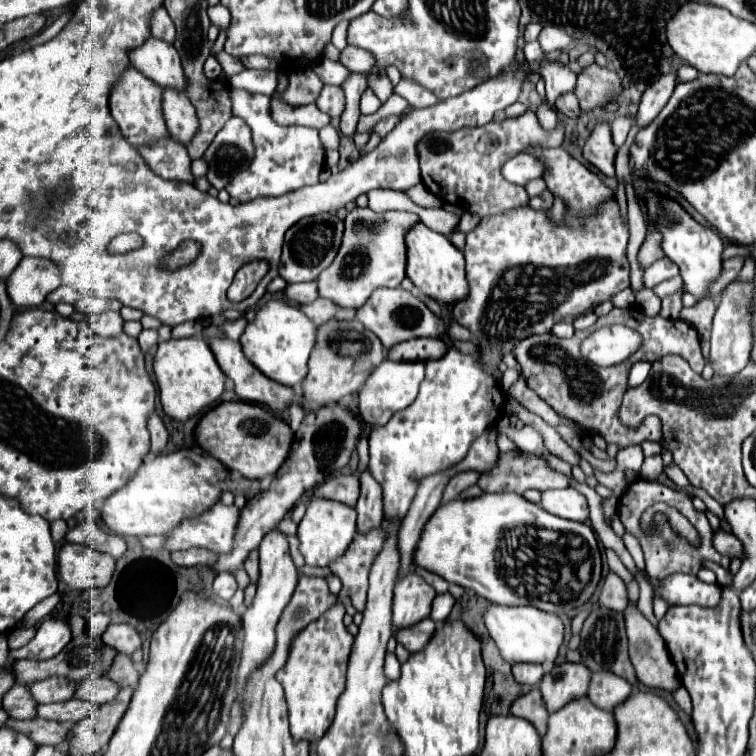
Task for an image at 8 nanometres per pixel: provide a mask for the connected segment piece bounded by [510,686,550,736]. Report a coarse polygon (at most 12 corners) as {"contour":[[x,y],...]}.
{"contour":[[540,688],[520,696],[510,714],[528,720],[540,732],[548,730],[550,712]]}

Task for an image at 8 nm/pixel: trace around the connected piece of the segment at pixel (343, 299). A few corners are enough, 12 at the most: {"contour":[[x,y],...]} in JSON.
{"contour":[[386,212],[346,228],[316,280],[320,298],[360,308],[406,276],[404,230],[416,214]]}

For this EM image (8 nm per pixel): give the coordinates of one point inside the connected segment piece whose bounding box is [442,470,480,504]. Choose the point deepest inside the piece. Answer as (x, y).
(462, 480)

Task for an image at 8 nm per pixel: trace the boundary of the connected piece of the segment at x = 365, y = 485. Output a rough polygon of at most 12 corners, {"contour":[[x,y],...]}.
{"contour":[[368,470],[360,476],[358,534],[384,522],[380,486]]}

